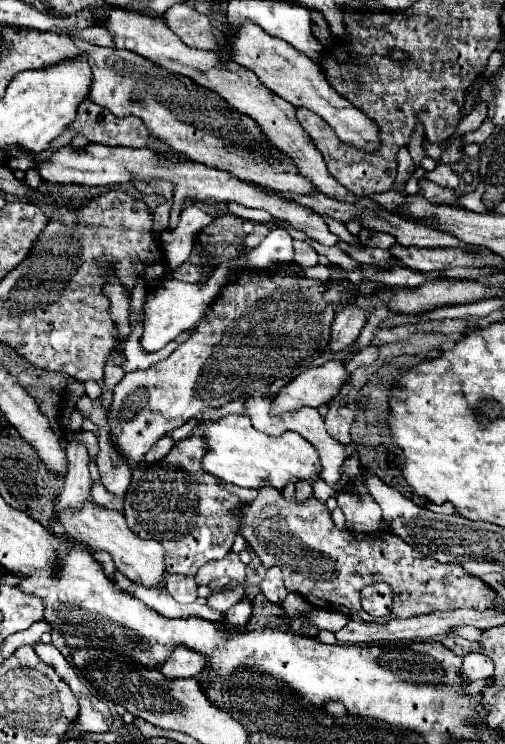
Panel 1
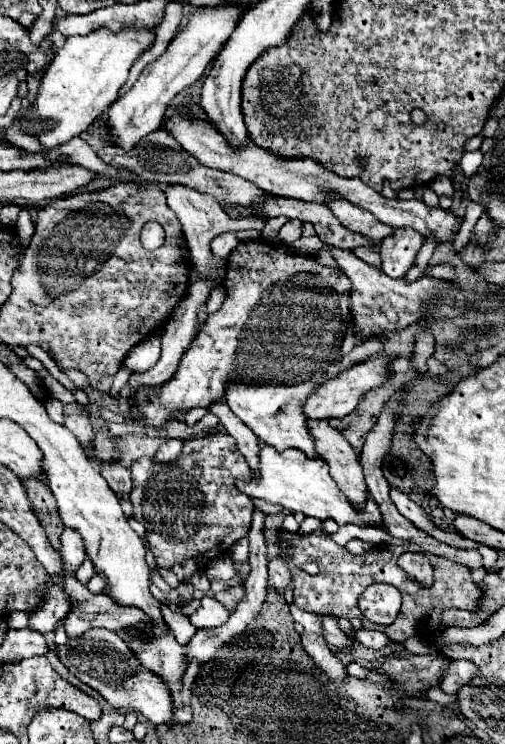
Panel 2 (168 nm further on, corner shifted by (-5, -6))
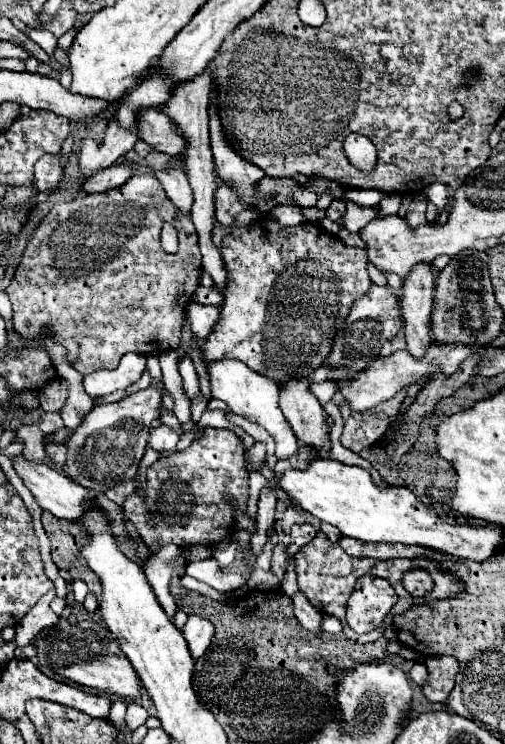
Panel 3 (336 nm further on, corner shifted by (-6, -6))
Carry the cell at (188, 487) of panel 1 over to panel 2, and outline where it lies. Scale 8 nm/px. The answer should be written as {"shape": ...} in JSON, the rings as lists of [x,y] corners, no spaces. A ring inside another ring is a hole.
{"shape":[[[218,432],[204,438],[190,438],[184,442],[188,448],[180,458],[172,462],[156,462],[154,458],[140,458],[132,464],[132,492],[130,502],[134,506],[134,518],[146,528],[146,538],[158,566],[172,570],[182,582],[188,582],[198,570],[208,566],[218,556],[230,552],[230,548],[248,534],[254,504],[252,500],[236,490],[236,480],[244,480],[250,474],[246,458],[238,452],[236,440],[230,434]]]}

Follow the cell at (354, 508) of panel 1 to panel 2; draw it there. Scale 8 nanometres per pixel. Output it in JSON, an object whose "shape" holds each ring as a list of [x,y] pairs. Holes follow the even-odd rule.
{"shape":[[[308,420],[308,428],[316,438],[316,452],[320,454],[322,460],[328,462],[330,474],[336,480],[338,488],[342,490],[342,494],[346,494],[350,504],[358,512],[362,512],[370,494],[364,482],[362,466],[352,446],[338,430],[328,426],[328,420],[320,420],[320,422]]]}

